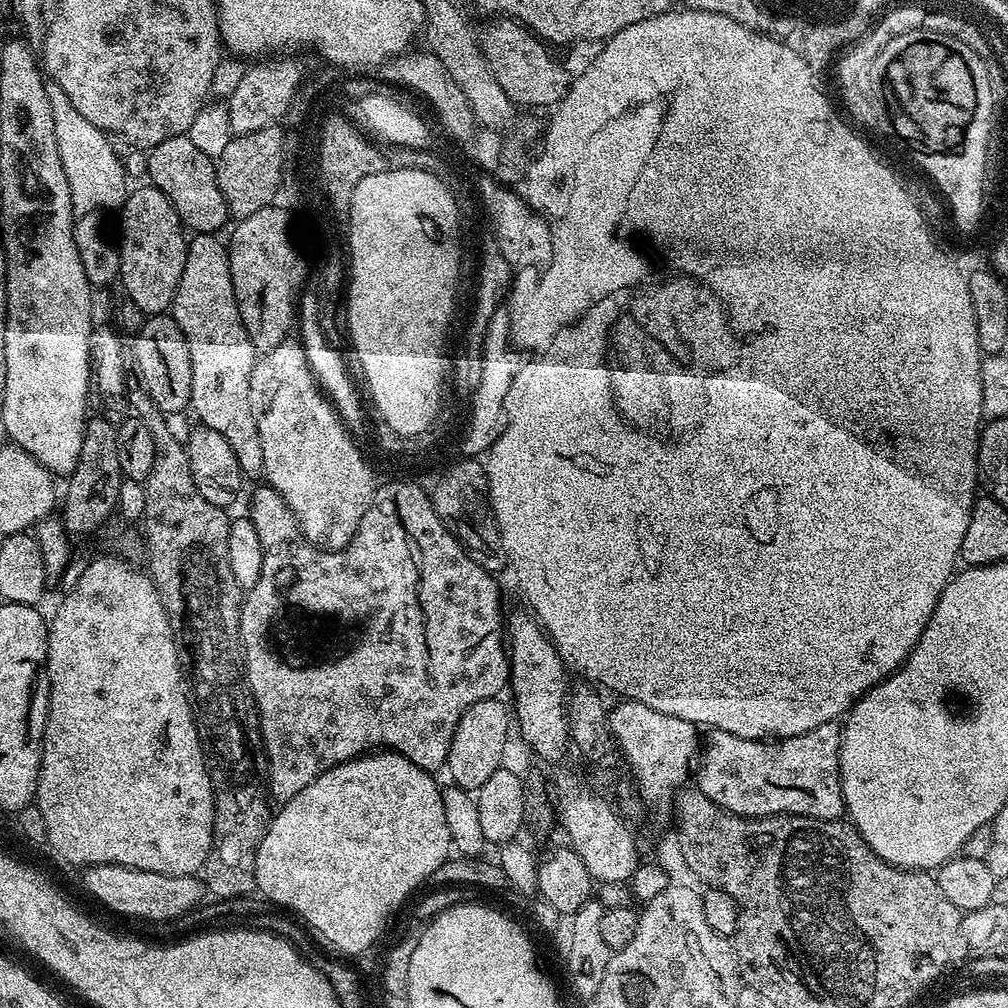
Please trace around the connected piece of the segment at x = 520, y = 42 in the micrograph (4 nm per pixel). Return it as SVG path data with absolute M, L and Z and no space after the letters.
M498 18L480 34L482 52L500 88L513 102L520 106L557 105L568 92L571 74L560 66L548 52L549 47L535 33L514 18Z

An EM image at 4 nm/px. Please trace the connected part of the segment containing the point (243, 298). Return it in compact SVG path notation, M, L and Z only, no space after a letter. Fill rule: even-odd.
M269 206L262 210L254 210L254 214L243 217L240 224L232 232L232 241L227 241L228 261L230 262L230 278L234 282L234 298L238 302L238 310L242 322L246 326L246 334L250 342L256 347L257 353L263 354L274 350L280 343L276 340L276 326L294 326L298 316L298 297L305 287L300 280L301 259L293 251L292 244L288 244L288 236L284 236L283 207Z

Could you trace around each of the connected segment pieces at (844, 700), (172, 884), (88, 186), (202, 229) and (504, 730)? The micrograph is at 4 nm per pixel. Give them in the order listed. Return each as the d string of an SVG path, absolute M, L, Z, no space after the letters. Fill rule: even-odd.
M684 6L684 7L681 7L681 8L680 8L680 9L679 9L679 10L676 10L676 106L678 106L678 120L672 120L672 92L668 92L668 120L666 120L666 134L656 134L656 132L658 132L658 112L656 112L656 110L654 110L654 108L642 108L642 110L638 110L638 112L636 112L636 114L632 114L632 116L628 116L628 118L622 118L622 120L618 120L618 122L614 122L614 124L610 124L610 126L608 126L608 128L604 128L604 130L602 130L602 134L598 134L598 136L596 136L596 138L594 138L594 140L592 140L592 144L590 144L590 152L588 152L588 156L590 156L590 158L588 158L588 164L586 164L586 166L580 166L580 176L578 176L578 184L576 184L576 194L574 194L574 196L570 196L570 198L568 198L568 206L566 206L566 210L564 210L564 214L562 214L562 218L560 218L560 222L558 222L558 224L547 224L547 225L548 225L548 228L549 228L549 232L550 232L550 234L551 234L551 235L552 235L552 242L553 242L553 252L552 252L552 254L551 254L551 255L550 255L550 259L549 259L549 260L548 260L548 261L549 261L549 263L550 263L550 264L551 264L551 265L552 265L552 272L549 272L549 271L548 271L548 280L543 280L543 283L542 283L542 287L544 287L544 292L552 292L552 300L548 300L548 312L544 312L544 316L540 316L540 320L544 320L544 324L540 324L540 328L552 328L552 324L556 324L556 320L564 320L564 321L565 321L565 322L566 322L566 323L567 323L567 324L568 324L568 325L571 325L571 324L572 324L572 323L573 323L573 322L576 322L576 319L578 319L578 318L579 318L579 316L580 316L580 315L582 315L582 314L583 314L583 312L584 312L584 311L586 311L586 310L587 310L587 308L588 308L588 307L590 307L590 306L591 306L591 304L592 304L592 303L596 303L596 305L594 305L594 306L593 306L593 308L592 308L592 309L590 309L590 310L589 310L589 312L588 312L588 313L586 313L586 314L585 314L585 316L584 316L584 321L582 321L582 322L581 322L581 324L576 324L576 325L575 325L575 323L573 323L573 324L572 324L572 325L571 325L571 326L567 326L567 327L565 327L565 328L563 328L563 329L561 329L561 331L560 331L560 332L559 332L559 333L557 333L557 335L556 335L556 336L555 336L555 337L554 337L554 338L553 338L553 340L552 340L552 342L551 342L551 345L550 345L550 347L549 347L549 348L548 348L548 349L547 349L547 351L545 351L545 352L544 352L544 353L543 353L543 354L545 354L545 356L544 356L544 361L542 361L542 362L541 362L541 364L536 364L536 365L534 365L534 366L533 366L533 368L532 368L532 373L530 373L530 374L529 374L529 376L528 376L528 389L526 389L526 390L525 390L525 392L524 392L524 397L522 397L522 398L521 398L521 400L520 400L520 401L518 401L518 402L517 402L517 404L516 404L516 409L515 409L515 408L514 408L514 407L513 407L513 408L512 408L512 409L511 409L511 412L510 412L510 415L509 415L509 417L508 417L508 424L507 424L507 426L505 426L505 428L504 428L504 432L503 432L503 434L501 434L501 436L500 436L500 437L499 437L499 438L498 438L498 442L494 442L494 446L493 446L493 447L492 447L492 448L490 448L490 449L488 449L488 451L487 451L487 453L486 453L486 459L485 459L485 460L484 460L484 461L483 461L483 465L484 465L484 469L485 469L485 470L486 470L486 474L487 474L487 475L488 475L488 503L489 503L489 505L490 505L490 507L491 507L491 510L492 510L492 517L493 517L493 518L495 518L495 520L496 520L496 525L497 525L497 526L498 526L498 530L499 530L499 531L500 531L500 537L501 537L501 538L502 538L502 546L503 546L503 547L504 547L504 554L505 554L505 556L507 556L507 558L508 558L508 563L509 563L509 565L510 565L510 572L513 572L513 574L514 574L514 575L516 575L516 580L517 580L517 582L518 582L518 583L520 583L520 588L521 588L521 590L522 590L522 591L524 591L524 596L525 596L525 598L526 598L526 599L528 599L528 604L529 604L529 606L528 606L528 605L527 605L527 607L528 607L528 608L529 608L529 609L530 609L530 612L531 612L531 615L532 615L532 616L533 616L533 617L535 617L535 619L536 619L536 620L537 620L537 621L538 621L538 623L539 623L539 625L540 625L540 627L541 627L541 628L543 628L543 629L544 629L544 631L545 631L545 633L546 633L546 635L547 635L547 637L548 637L548 639L549 639L549 640L551 640L551 641L552 641L552 643L553 643L553 644L555 644L555 645L556 645L556 651L557 651L557 652L559 652L559 653L560 653L560 655L561 655L561 656L563 656L563 657L565 657L565 658L567 658L567 659L568 659L568 660L569 660L569 661L571 661L571 663L572 663L572 660L573 660L573 662L574 662L574 663L576 663L576 664L577 664L577 666L578 666L578 667L580 667L580 668L581 668L581 670L582 670L582 671L584 671L584 672L585 672L585 674L586 674L586 675L588 675L588 676L589 676L589 677L588 677L588 676L585 676L585 677L587 677L587 679L588 679L588 680L589 680L589 681L592 681L592 682L595 682L595 683L596 683L596 684L597 684L597 685L599 685L599 687L600 687L600 688L601 688L601 689L604 689L604 688L609 688L609 690L610 690L610 691L612 691L612 692L617 692L617 694L618 694L618 695L617 695L617 697L620 697L620 698L623 698L623 699L626 699L626 700L633 700L633 701L634 701L634 702L642 702L642 706L650 706L650 710L658 710L658 711L659 711L659 712L661 712L661 713L662 713L662 714L670 714L670 715L671 715L671 716L673 716L673 717L674 717L674 718L682 718L682 719L683 719L683 720L685 720L685 721L686 721L686 722L690 722L690 723L691 723L691 724L695 724L695 725L697 725L697 726L703 726L703 724L705 724L705 726L706 726L706 727L705 727L705 729L708 729L708 730L711 730L711 729L714 729L714 728L717 728L717 729L718 729L718 730L726 730L726 731L727 731L727 732L729 732L729 733L730 733L730 734L738 734L738 735L739 735L739 736L741 736L741 737L742 737L742 738L746 738L746 739L747 739L747 740L767 740L767 741L772 741L772 742L775 742L775 741L777 741L777 740L785 740L785 739L786 739L786 738L790 738L790 737L791 737L791 736L804 736L804 735L806 735L806 734L807 734L807 733L808 733L808 732L812 732L812 731L813 731L813 730L814 730L814 729L815 729L815 728L817 728L817 727L818 727L818 726L822 726L822 725L823 725L823 724L825 724L825 723L826 723L826 722L830 722L830 721L831 721L831 720L834 720L834 721L839 721L839 720L840 720L840 719L841 719L841 717L843 717L843 716L844 716L844 715L845 715L845 713L847 713L847 712L848 712L848 711L849 711L849 709L851 709L851 707L852 707L852 705L853 705L853 704L855 704L855 703L856 703L856 701L858 701L858 700L861 700L861 698L863 698L863 696L864 696L864 694L865 694L865 692L869 692L869 691L870 691L870 689L871 689L871 688L872 688L872 687L874 687L874 685L875 685L875 684L881 684L881 682L883 682L883 680L884 680L884 679L885 679L885 678L886 678L886 677L887 677L887 676L891 676L891 675L892 675L892 673L894 673L894 672L896 672L896 671L897 671L897 670L898 670L898 669L900 669L900 668L901 668L901 667L902 667L902 665L904 665L904 662L905 662L905 660L907 660L907 658L908 658L908 656L909 656L909 655L910 655L910 653L912 653L912 651L913 651L913 650L914 650L914 646L915 646L915 645L916 645L916 643L917 643L917 642L918 642L918 638L922 638L922 630L926 630L926 622L930 622L930 614L934 614L934 606L938 606L938 602L939 602L939 601L940 601L940 599L941 599L941 598L942 598L942 590L946 590L946 586L947 586L947 585L948 585L948 583L950 583L950 582L951 582L951 580L952 580L952 577L953 577L953 575L954 575L954 573L955 573L955 572L956 572L956 571L957 571L957 568L958 568L958 561L959 561L959 560L960 560L960 547L961 547L961 546L962 546L962 537L964 537L964 536L965 536L965 535L966 535L966 526L970 526L970 514L971 514L971 513L972 513L972 505L973 505L973 504L975 504L975 503L976 503L976 501L977 501L977 499L978 499L978 477L977 477L977 475L976 475L976 455L977 455L977 454L978 454L978 442L979 442L979 441L980 441L980 430L981 430L981 427L982 427L982 417L983 417L983 416L984 416L984 411L983 411L983 410L982 410L982 370L981 370L981 369L980 369L980 362L981 362L981 359L982 359L982 353L981 353L981 350L980 350L980 343L979 343L979 342L978 342L978 326L977 326L977 325L976 325L976 323L975 323L975 322L974 322L974 302L970 302L970 290L969 290L969 289L968 289L968 282L967 282L967 280L966 280L966 281L964 281L964 282L958 282L958 278L957 278L957 277L956 277L956 276L955 276L955 274L954 274L954 273L953 273L953 272L952 272L952 270L951 270L951 267L950 267L950 266L946 266L946 265L945 265L945 263L944 263L944 262L942 262L942 258L941 258L941 257L938 257L938 256L937 256L937 254L938 254L938 246L937 246L937 245L936 245L936 241L935 241L935 240L932 240L932 239L931 239L931 238L930 238L930 237L929 237L929 236L923 236L923 235L922 235L922 234L921 234L921 232L920 232L920 227L919 227L919 226L918 226L918 218L919 218L919 217L920 217L920 216L921 216L921 213L922 213L922 212L921 212L921 209L920 209L920 208L918 208L918 209L916 209L916 208L912 208L912 199L913 199L913 198L914 198L914 196L913 196L913 193L912 193L912 192L911 192L911 191L909 191L909 192L907 192L907 193L906 193L906 194L902 194L902 193L900 193L900 188L899 188L899 187L898 187L898 186L894 186L894 182L893 182L893 181L892 181L892 180L891 180L891 179L890 179L890 178L886 178L886 174L885 174L885 173L884 173L884 172L883 172L883 171L882 171L882 170L878 170L878 166L877 166L877 165L876 165L876 163L874 163L874 162L873 162L873 161L872 161L872 159L871 159L871 158L870 158L870 157L868 157L868 148L863 148L863 146L861 146L861 144L859 144L859 142L858 142L858 141L857 141L857 140L852 140L852 136L851 136L851 134L849 134L849 133L848 133L848 131L846 131L846 129L844 129L844 128L843 128L843 127L842 127L842 126L841 126L841 125L840 125L840 124L839 124L839 123L838 123L838 122L837 122L837 120L836 120L836 116L835 116L835 115L833 115L833 114L829 114L829 112L828 112L828 107L827 107L827 106L826 106L826 105L825 105L825 104L824 104L824 103L822 103L822 102L821 102L821 100L820 100L820 99L819 99L819 96L820 96L820 94L821 94L821 92L816 92L816 91L815 91L815 90L813 90L813 89L812 89L812 82L811 82L811 81L810 81L810 80L809 80L809 79L807 79L807 78L806 78L806 74L805 74L805 73L804 73L804 68L803 68L803 66L802 66L802 58L801 58L801 57L800 57L800 56L799 56L799 54L798 54L798 53L797 53L797 52L795 52L795 51L794 51L794 49L792 49L792 45L791 45L791 43L788 43L788 42L785 42L785 41L784 41L784 40L783 40L783 42L784 42L784 44L783 44L783 42L782 42L782 41L780 41L780 40L760 40L760 36L759 36L759 35L760 35L760 34L761 34L761 33L760 33L760 32L759 32L759 31L756 31L756 30L746 30L746 29L744 29L744 27L743 27L743 26L742 26L742 25L740 25L740 24L737 24L737 23L736 23L736 22L734 22L734 18L726 18L726 14L710 14L710 13L709 13L709 12L703 12L703 11L702 11L702 10L694 10L694 9L693 9L693 8L689 8L689 7L687 7L687 6ZM632 208L638 208L638 212L684 212L684 236L676 236L676 228L672 228L672 236L652 236L652 228L640 228L640 224L636 224L636 220L632 220ZM670 244L672 244L672 272L668 272L668 246L670 246ZM648 292L649 292L649 294L650 294L650 295L652 295L652 296L656 296L656 295L658 295L658 294L659 294L659 292L668 292L668 293L666 293L666 294L665 294L665 296L664 296L664 300L665 300L665 302L664 302L664 306L663 306L663 307L662 307L662 308L652 308L652 309L651 309L651 308L650 308L650 307L649 307L649 306L648 306L648 305L647 305L647 304L646 304L646 303L645 303L645 302L644 302L644 301L643 301L643 300L644 300L644 299L646 299L646 298L647 298L647 296L648 296ZM736 360L740 360L740 368L744 368L744 376L740 376L740 372L736 372L736 368L732 368L732 364L736 364Z
M94 864L83 869L84 888L104 908L120 916L133 916L139 922L177 919L205 899L204 881L199 875L167 876L121 864Z
M48 82L45 88L54 114L54 138L58 138L62 170L66 170L66 182L70 182L73 213L100 212L104 208L119 209L126 199L124 168L120 165L121 157L110 146L109 133L94 126L94 122L82 118L82 114L74 110L70 98L62 94L59 86Z
M187 134L166 138L166 142L150 149L147 156L151 187L162 190L162 194L170 198L181 225L192 234L219 233L219 228L230 220L230 213L226 198L222 198L222 190L218 186L213 157L202 154Z
M493 698L474 702L458 718L458 726L454 730L454 738L450 742L446 772L452 775L451 783L467 792L475 793L490 779L490 774L505 763L504 751L508 748L508 720L510 724L510 708L503 704L503 699Z

